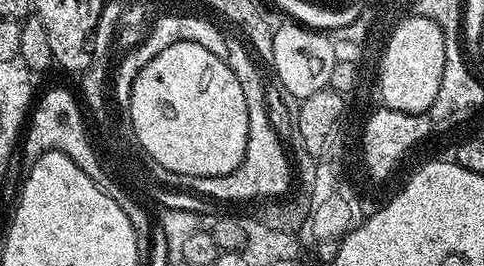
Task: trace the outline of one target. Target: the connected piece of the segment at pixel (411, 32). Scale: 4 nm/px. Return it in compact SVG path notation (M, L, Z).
M424 16L415 22L405 22L405 26L393 34L389 54L385 54L383 92L388 101L399 108L399 112L422 114L431 108L431 104L435 104L437 78L442 78L444 74L444 42L441 28Z

